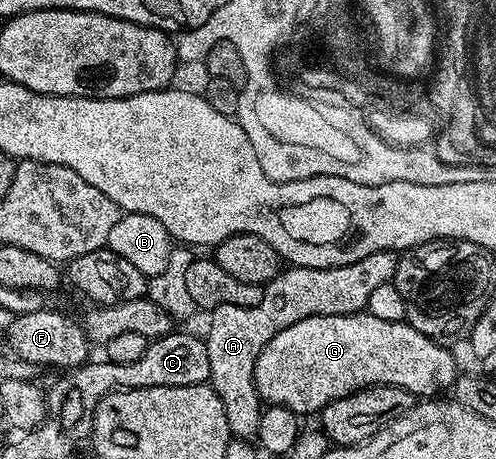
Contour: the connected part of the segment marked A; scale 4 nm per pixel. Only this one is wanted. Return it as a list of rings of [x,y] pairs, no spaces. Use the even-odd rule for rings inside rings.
[[[386,251],[384,253],[372,253],[363,259],[359,259],[350,265],[337,265],[333,269],[303,269],[300,267],[286,268],[274,281],[270,281],[268,285],[263,288],[263,299],[259,299],[259,303],[255,303],[255,307],[235,307],[234,305],[224,305],[218,309],[212,310],[208,314],[209,317],[209,334],[204,334],[203,340],[207,347],[207,359],[211,359],[211,371],[209,372],[208,384],[212,385],[213,390],[219,395],[219,399],[223,399],[223,407],[227,411],[227,427],[233,437],[244,437],[246,439],[256,438],[259,431],[259,421],[261,412],[263,410],[263,402],[259,391],[255,387],[255,363],[259,359],[259,355],[263,351],[263,347],[267,347],[267,343],[271,343],[271,339],[275,339],[275,335],[279,335],[279,331],[287,331],[287,327],[291,327],[291,323],[299,323],[299,319],[307,319],[315,315],[347,315],[348,313],[359,313],[365,309],[367,299],[371,299],[377,288],[390,284],[397,270],[398,254],[393,251]]]

